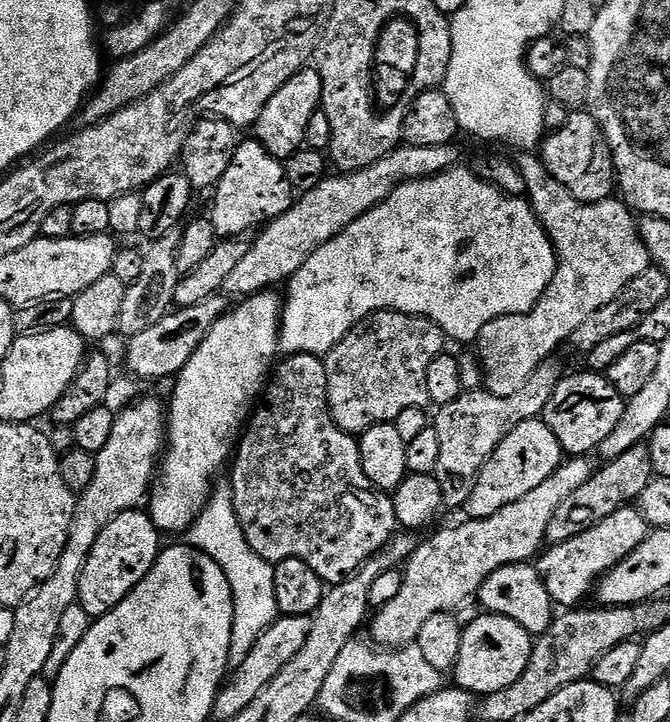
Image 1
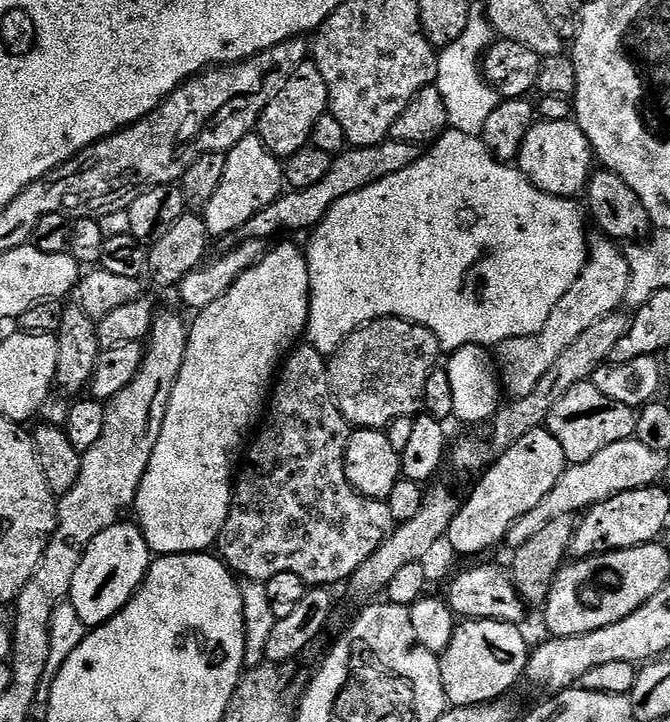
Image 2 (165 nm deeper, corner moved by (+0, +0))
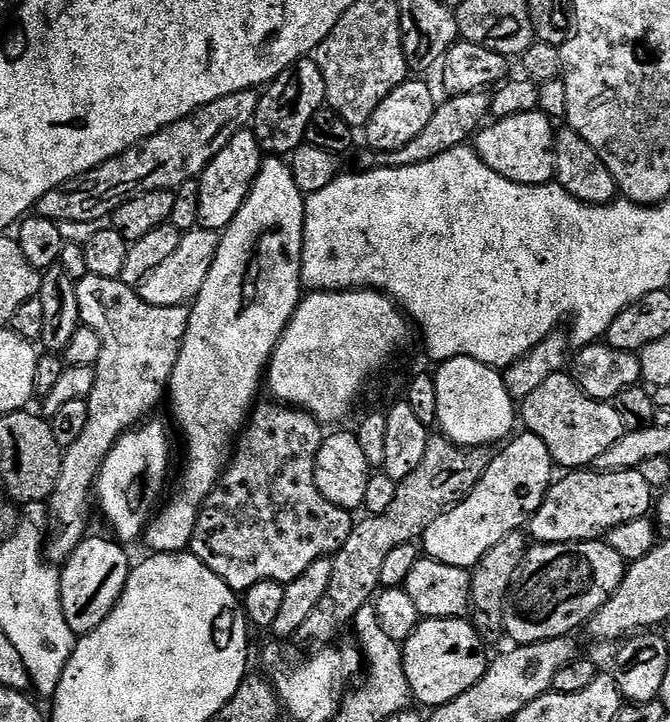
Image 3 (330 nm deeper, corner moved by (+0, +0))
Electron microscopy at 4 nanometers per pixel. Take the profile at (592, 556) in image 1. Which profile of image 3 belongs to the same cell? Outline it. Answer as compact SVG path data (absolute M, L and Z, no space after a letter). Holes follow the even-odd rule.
M635 468L617 472L572 470L567 476L570 483L584 485L581 488L572 488L561 496L559 487L549 488L548 497L538 513L540 528L544 532L551 530L552 520L560 516L560 508L568 508L568 532L572 535L569 537L579 537L582 540L607 537L608 532L614 530L614 526L622 526L622 522L634 522L634 518L648 516L653 511L654 490Z

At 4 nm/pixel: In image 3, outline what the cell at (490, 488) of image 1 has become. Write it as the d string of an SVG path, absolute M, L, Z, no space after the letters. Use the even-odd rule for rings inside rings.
M525 431L524 436L513 435L498 451L493 455L490 466L486 474L474 486L474 490L466 499L455 504L448 512L443 512L438 519L430 522L430 526L422 537L422 548L427 559L437 560L446 566L458 566L469 570L479 564L482 557L488 553L506 534L521 531L528 519L535 517L540 508L544 505L544 500L548 497L549 488L553 487L552 468L554 461L546 442L538 438L533 432Z

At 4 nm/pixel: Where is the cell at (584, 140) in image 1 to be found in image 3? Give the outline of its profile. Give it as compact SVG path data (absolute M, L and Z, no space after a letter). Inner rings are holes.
M539 110L493 119L474 137L474 147L492 170L519 184L550 184L557 179L555 144L557 129L549 116Z

